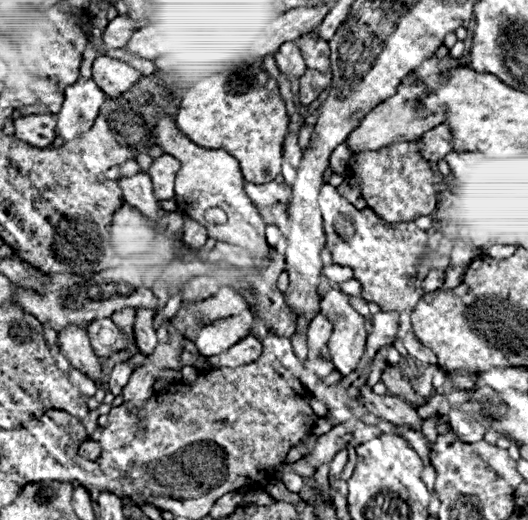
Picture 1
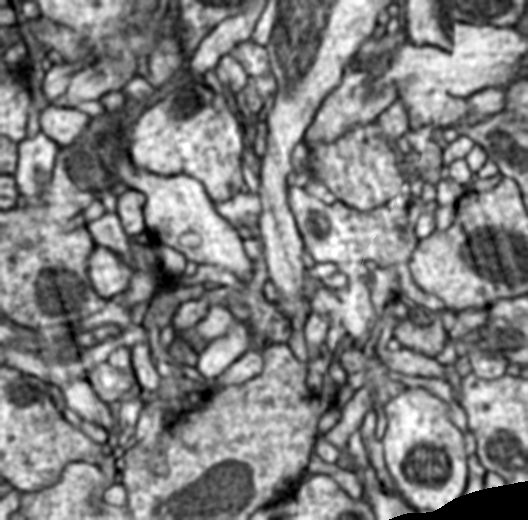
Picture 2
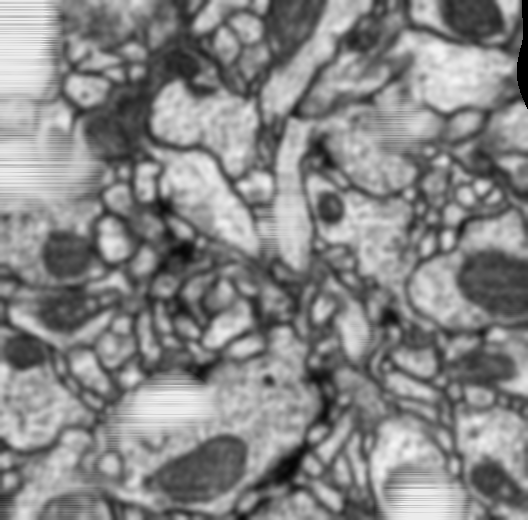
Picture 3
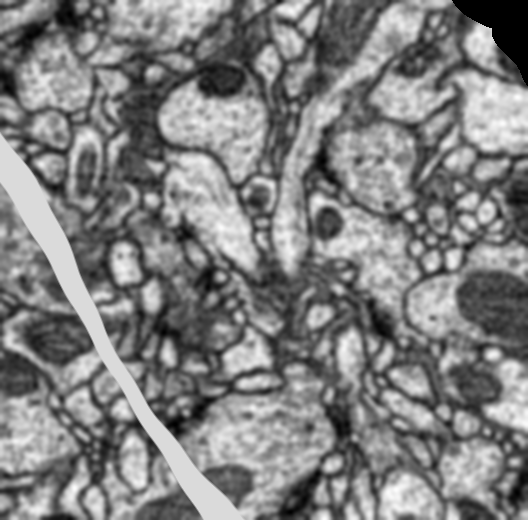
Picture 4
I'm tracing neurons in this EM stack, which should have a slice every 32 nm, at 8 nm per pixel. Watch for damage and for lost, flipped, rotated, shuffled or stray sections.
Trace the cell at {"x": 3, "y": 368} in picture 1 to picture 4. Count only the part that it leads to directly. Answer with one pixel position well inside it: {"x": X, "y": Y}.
{"x": 0, "y": 408}

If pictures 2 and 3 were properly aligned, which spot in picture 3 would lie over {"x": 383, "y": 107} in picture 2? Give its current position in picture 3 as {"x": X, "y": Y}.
{"x": 376, "y": 86}

